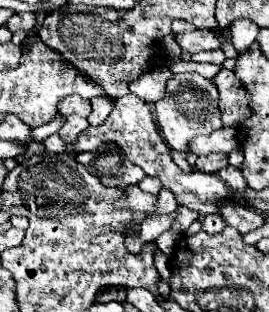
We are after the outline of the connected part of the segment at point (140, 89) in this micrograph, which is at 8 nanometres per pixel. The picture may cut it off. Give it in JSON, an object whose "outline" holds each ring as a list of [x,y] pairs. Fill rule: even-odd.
{"outline":[[[162,66],[162,68],[156,68],[156,72],[146,72],[142,78],[134,80],[130,84],[130,92],[138,94],[138,97],[144,100],[144,102],[154,104],[160,100],[160,96],[164,96],[164,90],[166,90],[166,82],[168,78],[172,78],[174,74]]]}

